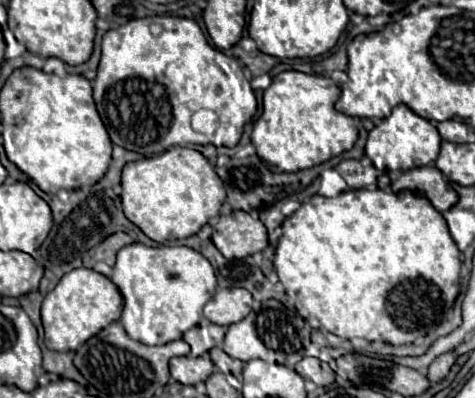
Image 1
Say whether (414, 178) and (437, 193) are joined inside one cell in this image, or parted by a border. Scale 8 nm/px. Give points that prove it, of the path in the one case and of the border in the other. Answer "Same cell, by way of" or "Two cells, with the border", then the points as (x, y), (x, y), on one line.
Same cell, by way of (426, 186)

